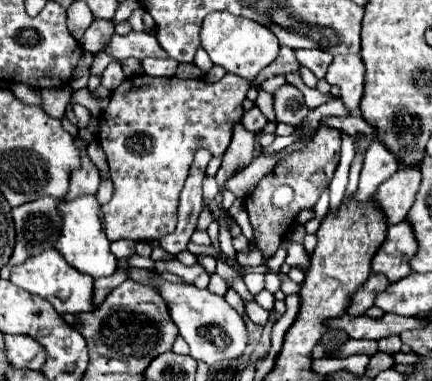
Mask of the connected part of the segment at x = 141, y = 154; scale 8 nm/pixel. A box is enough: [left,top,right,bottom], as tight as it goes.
[98,47,300,241]

